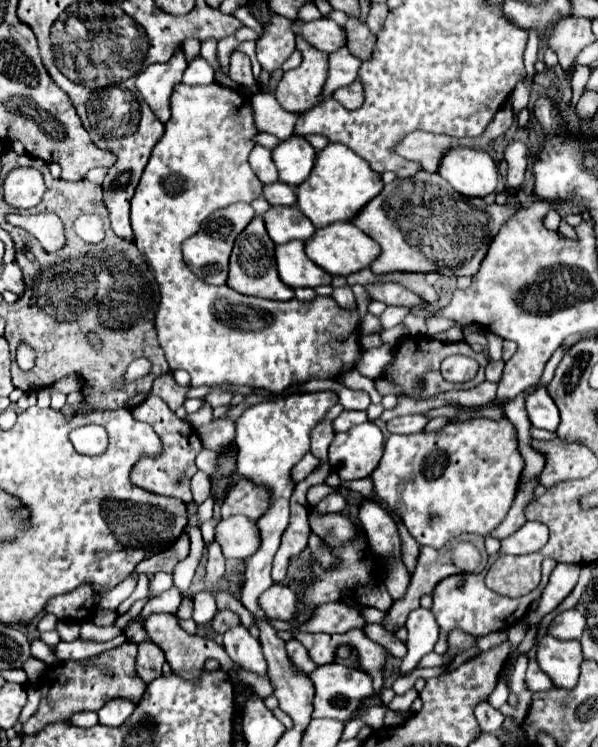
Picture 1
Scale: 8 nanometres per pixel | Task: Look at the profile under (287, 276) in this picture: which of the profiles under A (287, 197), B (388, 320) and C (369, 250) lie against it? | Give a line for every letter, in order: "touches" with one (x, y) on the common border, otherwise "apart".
A: apart
B: apart
C: touches (314, 262)

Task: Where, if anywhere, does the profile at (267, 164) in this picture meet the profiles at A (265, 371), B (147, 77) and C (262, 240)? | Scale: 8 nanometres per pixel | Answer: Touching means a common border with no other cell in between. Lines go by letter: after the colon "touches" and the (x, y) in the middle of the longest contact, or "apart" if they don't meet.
A: touches (252, 169)
B: apart
C: apart

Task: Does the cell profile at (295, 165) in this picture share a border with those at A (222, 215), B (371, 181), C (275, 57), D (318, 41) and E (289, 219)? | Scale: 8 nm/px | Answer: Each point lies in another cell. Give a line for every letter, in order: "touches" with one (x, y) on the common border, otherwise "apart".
A: apart
B: touches (309, 173)
C: apart
D: apart
E: apart

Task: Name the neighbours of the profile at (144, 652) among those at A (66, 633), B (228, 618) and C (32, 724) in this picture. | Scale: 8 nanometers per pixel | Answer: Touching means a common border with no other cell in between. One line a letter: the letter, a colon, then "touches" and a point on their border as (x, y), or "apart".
A: apart
B: apart
C: touches (135, 669)

